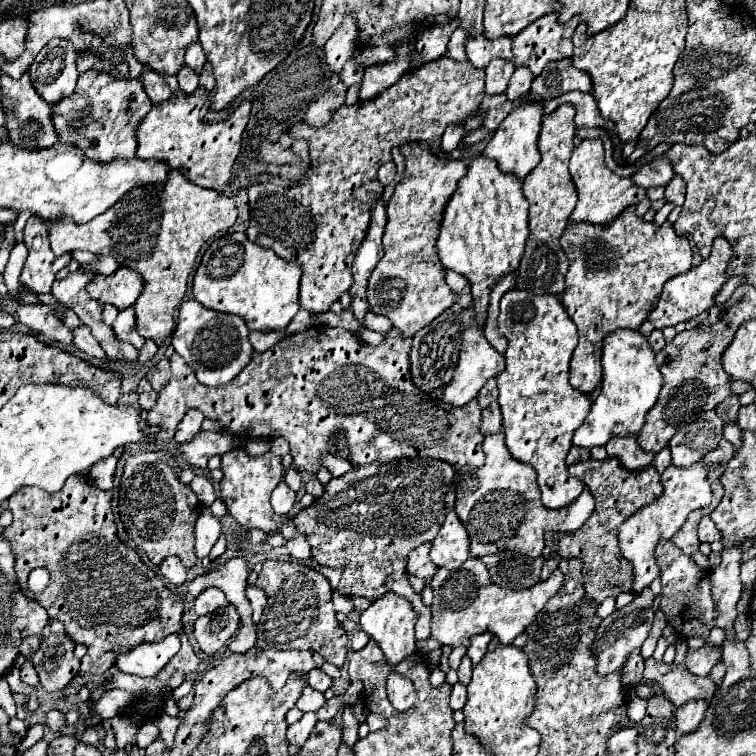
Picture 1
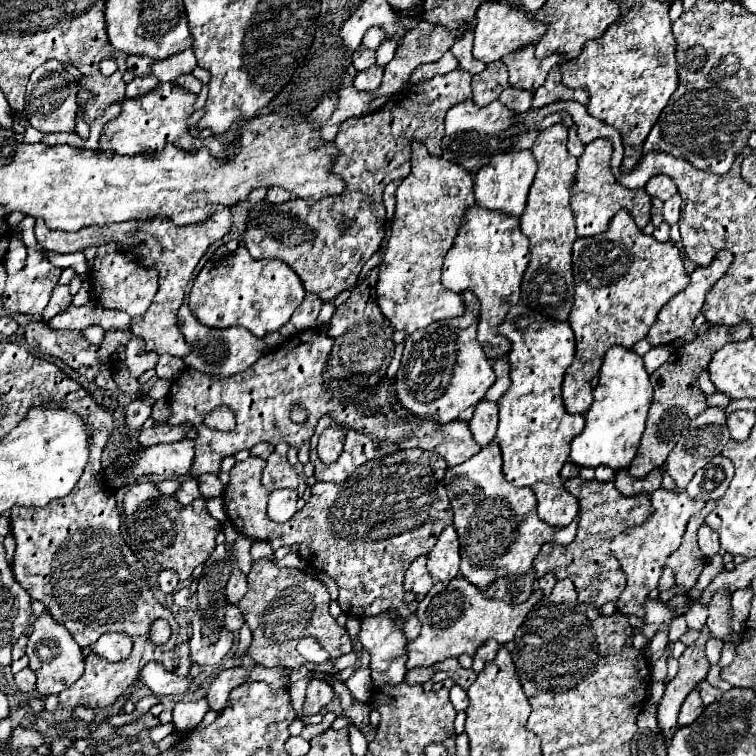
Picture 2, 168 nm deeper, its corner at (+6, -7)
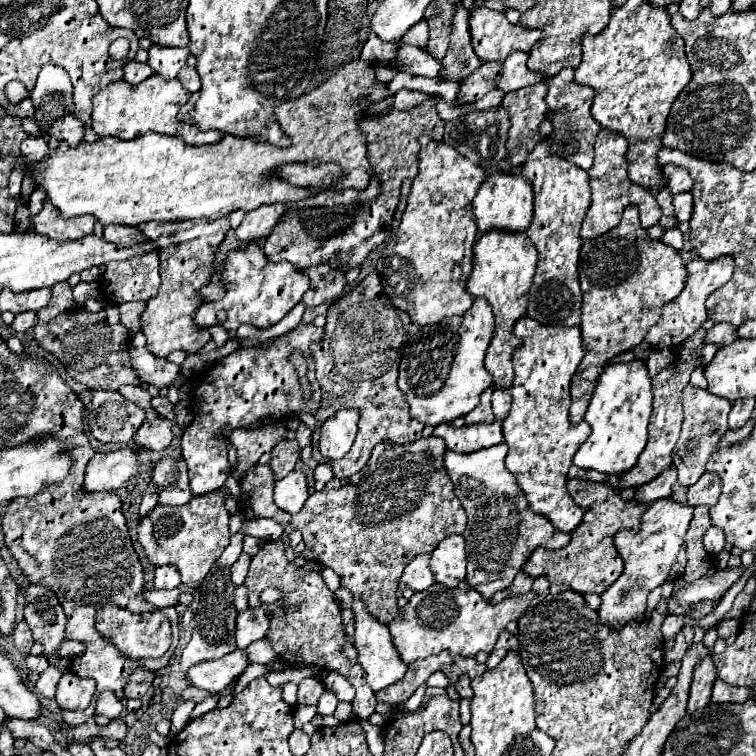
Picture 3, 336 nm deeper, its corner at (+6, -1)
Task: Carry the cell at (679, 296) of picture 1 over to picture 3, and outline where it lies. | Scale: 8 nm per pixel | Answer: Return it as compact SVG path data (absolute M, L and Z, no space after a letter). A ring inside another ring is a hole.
M723 256L723 258L715 258L715 260L691 260L687 264L687 282L685 282L685 288L683 292L669 304L665 304L663 308L663 314L659 318L659 322L647 332L645 340L655 346L655 348L677 348L681 346L693 332L697 332L703 322L707 320L707 310L705 310L705 300L711 292L715 292L719 286L723 286L731 276L733 276L733 268L735 268L735 262L731 256Z

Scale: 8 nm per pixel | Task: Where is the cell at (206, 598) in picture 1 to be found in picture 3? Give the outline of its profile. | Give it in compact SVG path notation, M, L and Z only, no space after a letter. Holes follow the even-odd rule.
M247 608L237 616L237 646L245 650L251 642L261 640L269 630L269 618L261 608Z

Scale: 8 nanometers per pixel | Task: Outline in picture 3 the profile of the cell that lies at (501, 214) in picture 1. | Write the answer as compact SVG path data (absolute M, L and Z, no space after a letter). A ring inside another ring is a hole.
M487 232L473 246L473 272L467 280L467 292L471 296L483 296L495 314L497 326L493 342L485 356L485 368L493 376L493 388L511 388L513 386L513 366L511 354L521 346L521 340L513 334L515 322L525 316L529 302L529 288L533 284L537 268L537 250L523 232Z

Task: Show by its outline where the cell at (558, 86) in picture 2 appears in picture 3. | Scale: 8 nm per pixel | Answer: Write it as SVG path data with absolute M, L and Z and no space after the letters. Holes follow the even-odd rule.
M561 70L557 76L547 80L549 92L547 92L547 104L553 110L553 132L549 134L549 140L553 142L553 154L561 156L567 162L573 162L575 166L589 170L593 166L593 144L601 130L601 126L591 116L591 104L593 104L593 88L575 84L574 70Z

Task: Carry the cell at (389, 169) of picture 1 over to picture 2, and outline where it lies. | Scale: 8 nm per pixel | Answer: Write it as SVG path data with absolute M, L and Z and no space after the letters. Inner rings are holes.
M393 180L383 190L383 202L385 202L385 208L387 208L387 220L393 218L393 212L395 212L395 190L397 190L399 184L401 184L401 180Z

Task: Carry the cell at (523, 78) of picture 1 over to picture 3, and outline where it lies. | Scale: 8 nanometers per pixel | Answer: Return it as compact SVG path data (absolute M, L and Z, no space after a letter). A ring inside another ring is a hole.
M539 82L517 92L509 92L503 98L503 106L509 110L511 116L507 158L513 168L521 168L533 148L543 140L543 136L539 136L539 126L549 114L545 94L547 84Z

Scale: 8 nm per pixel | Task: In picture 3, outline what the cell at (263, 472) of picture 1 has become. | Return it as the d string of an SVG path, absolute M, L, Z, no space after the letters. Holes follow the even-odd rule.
M431 436L421 438L413 444L405 446L393 446L385 448L383 442L379 442L369 458L369 464L357 472L351 478L333 478L327 482L327 486L321 492L313 492L303 510L299 510L295 516L289 512L283 512L273 502L273 470L271 466L255 464L247 470L247 474L241 480L241 500L239 500L239 512L247 516L249 520L255 518L275 518L281 522L283 530L289 534L293 530L301 530L303 542L305 542L305 560L321 562L323 566L333 568L341 576L341 586L349 588L355 598L361 598L367 602L367 610L383 624L393 620L397 616L397 584L403 574L403 568L417 556L417 554L431 554L441 540L453 534L463 534L467 516L457 500L451 480L443 466L443 454L447 446L445 440Z

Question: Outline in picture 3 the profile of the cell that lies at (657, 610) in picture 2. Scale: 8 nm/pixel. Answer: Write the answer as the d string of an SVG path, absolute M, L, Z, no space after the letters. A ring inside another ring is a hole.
M725 568L721 572L717 572L715 576L705 576L693 584L687 584L685 588L677 590L673 594L673 598L681 604L693 604L693 602L701 602L701 600L717 600L721 598L729 588L731 584L735 584L739 580L739 574L741 574L743 568L737 568L737 570L731 570L731 568Z

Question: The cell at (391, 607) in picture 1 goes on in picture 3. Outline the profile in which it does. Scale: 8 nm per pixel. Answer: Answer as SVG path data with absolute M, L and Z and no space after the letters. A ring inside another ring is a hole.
M353 600L353 610L357 614L355 620L355 650L357 650L357 662L361 664L361 668L367 674L367 684L371 686L373 692L379 692L395 682L399 682L405 672L407 666L401 664L401 660L397 660L397 652L393 652L393 640L389 636L389 628L385 628L385 624L377 622L369 612L363 600Z

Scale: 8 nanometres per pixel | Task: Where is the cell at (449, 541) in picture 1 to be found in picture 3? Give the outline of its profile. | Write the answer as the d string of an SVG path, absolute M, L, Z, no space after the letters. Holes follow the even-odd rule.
M449 536L445 538L431 556L431 570L435 580L447 588L457 588L461 580L465 580L465 566L467 566L467 552L463 536Z

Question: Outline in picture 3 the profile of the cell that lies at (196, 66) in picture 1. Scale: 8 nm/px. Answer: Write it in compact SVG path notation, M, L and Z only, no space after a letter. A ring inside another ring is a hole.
M153 44L149 48L149 60L147 60L147 64L157 74L161 74L163 78L171 80L187 64L187 54L189 54L187 48L167 48L167 46Z

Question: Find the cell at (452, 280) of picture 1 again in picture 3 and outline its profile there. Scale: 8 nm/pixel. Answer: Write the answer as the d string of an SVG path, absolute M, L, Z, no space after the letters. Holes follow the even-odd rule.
M475 298L473 306L463 316L427 324L417 334L409 336L399 368L399 388L407 396L411 416L417 422L425 426L449 424L455 418L469 414L479 404L483 390L493 384L483 366L493 332L495 316L489 302L485 298Z

